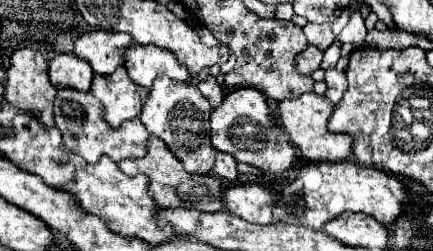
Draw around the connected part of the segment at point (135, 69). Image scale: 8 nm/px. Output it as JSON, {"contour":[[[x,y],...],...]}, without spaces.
{"contour":[[[134,45],[126,51],[126,71],[136,85],[146,89],[152,87],[158,75],[168,75],[174,81],[192,85],[192,75],[176,59],[176,55],[154,45]]]}

